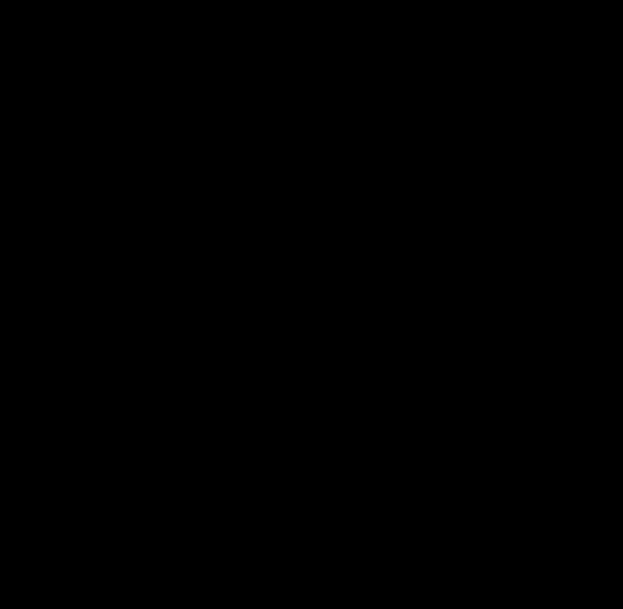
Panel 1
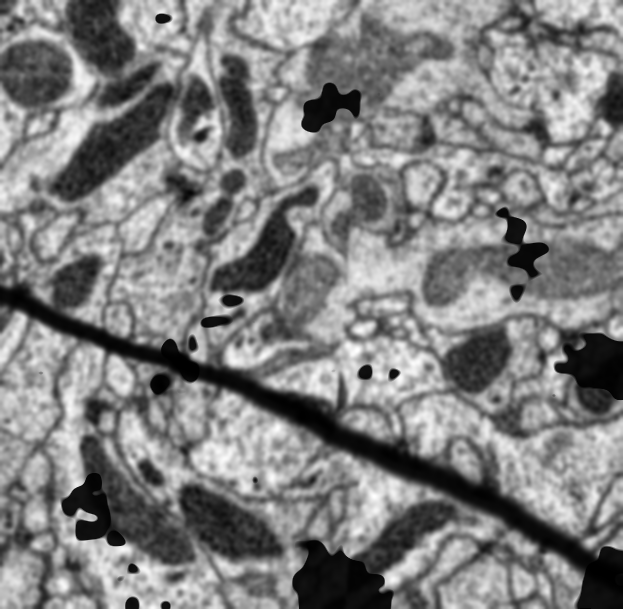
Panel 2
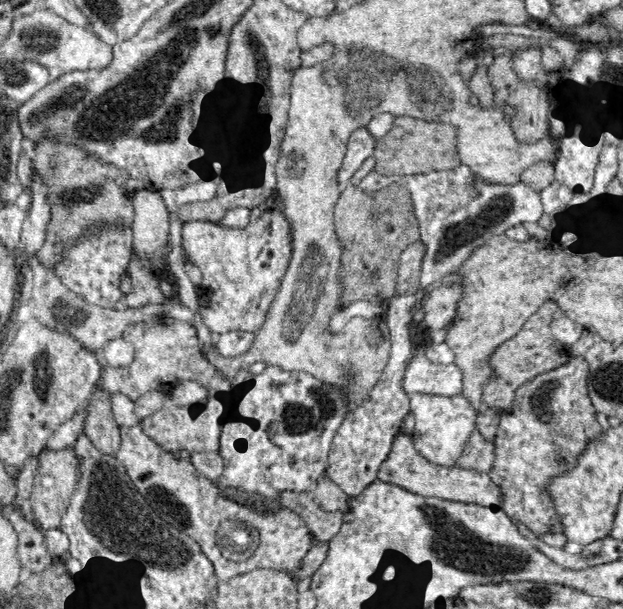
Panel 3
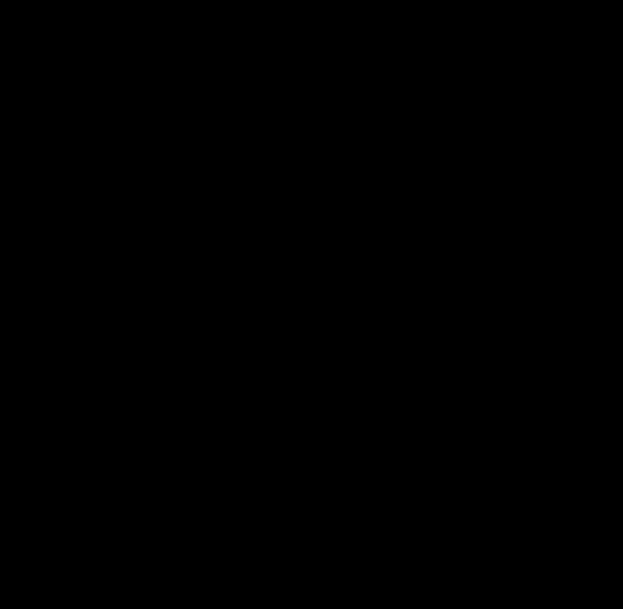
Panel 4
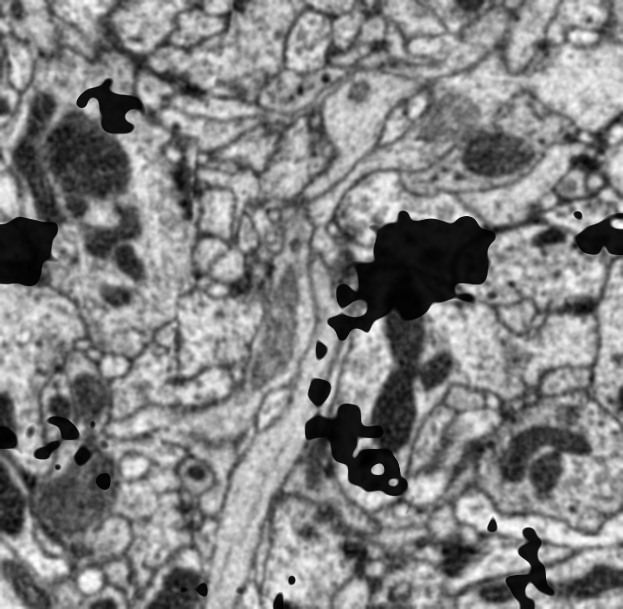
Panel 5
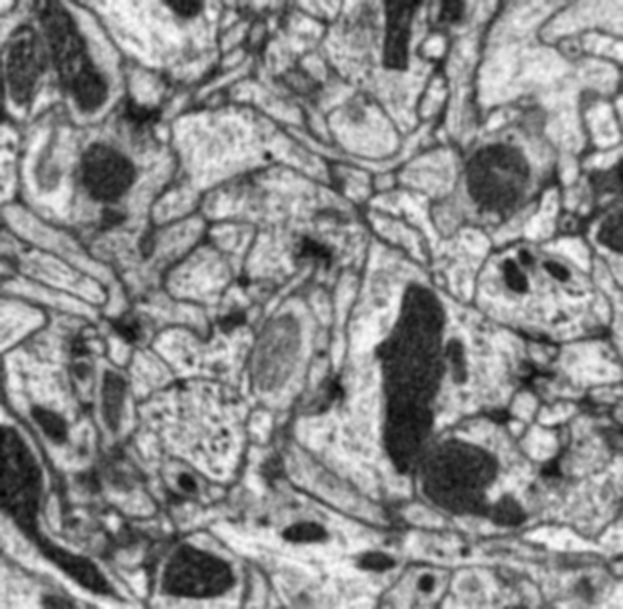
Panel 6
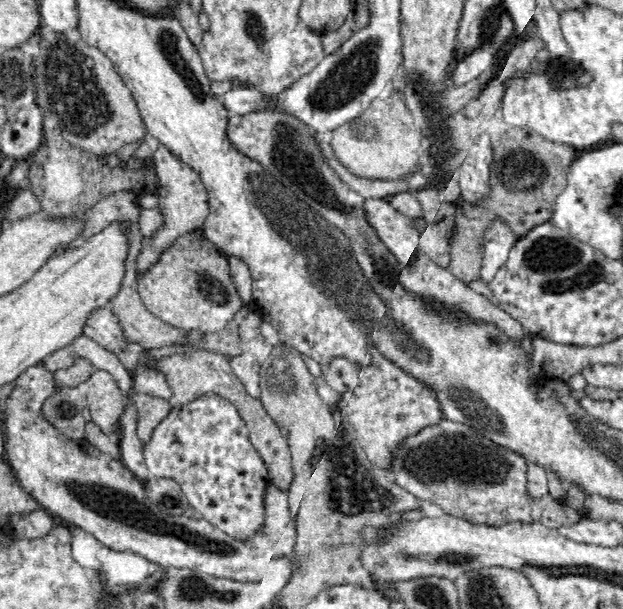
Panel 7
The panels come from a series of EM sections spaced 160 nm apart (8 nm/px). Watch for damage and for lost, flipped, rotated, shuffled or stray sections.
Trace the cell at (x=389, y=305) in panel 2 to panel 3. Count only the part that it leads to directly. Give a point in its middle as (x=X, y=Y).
(x=438, y=306)

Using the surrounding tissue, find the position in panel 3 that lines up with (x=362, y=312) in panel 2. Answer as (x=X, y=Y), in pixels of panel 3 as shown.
(x=368, y=320)

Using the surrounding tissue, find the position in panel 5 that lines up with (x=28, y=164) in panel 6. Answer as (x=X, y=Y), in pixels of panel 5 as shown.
(x=18, y=154)

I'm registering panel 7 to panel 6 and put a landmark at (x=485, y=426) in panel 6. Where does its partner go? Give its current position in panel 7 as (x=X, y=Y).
(x=490, y=421)

